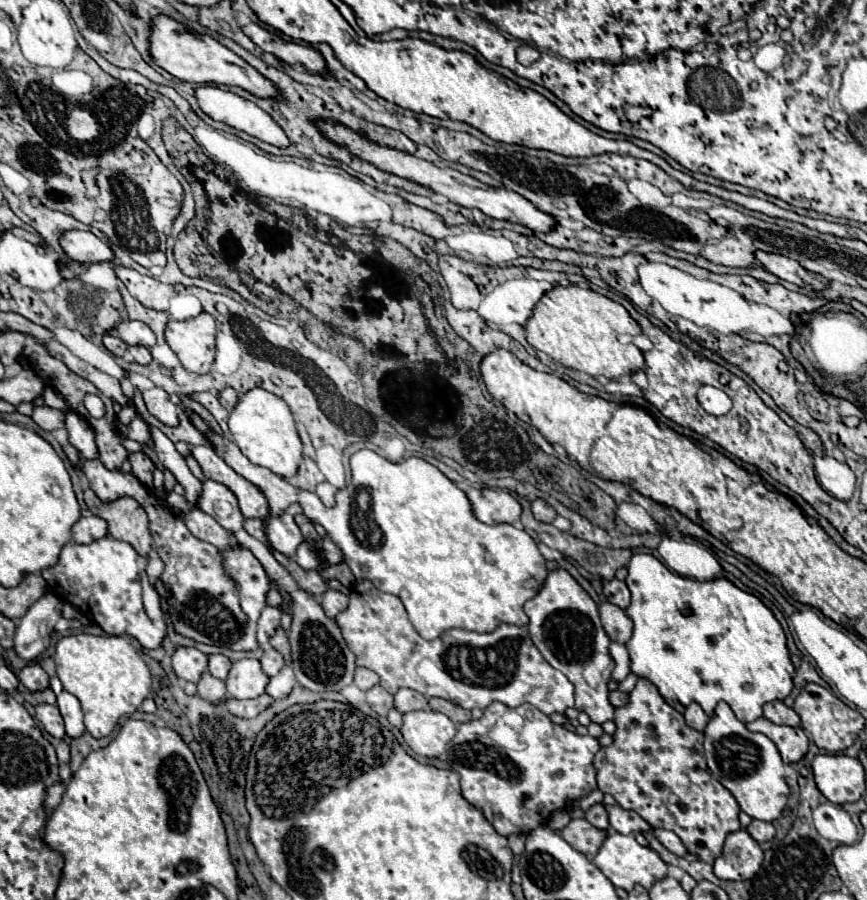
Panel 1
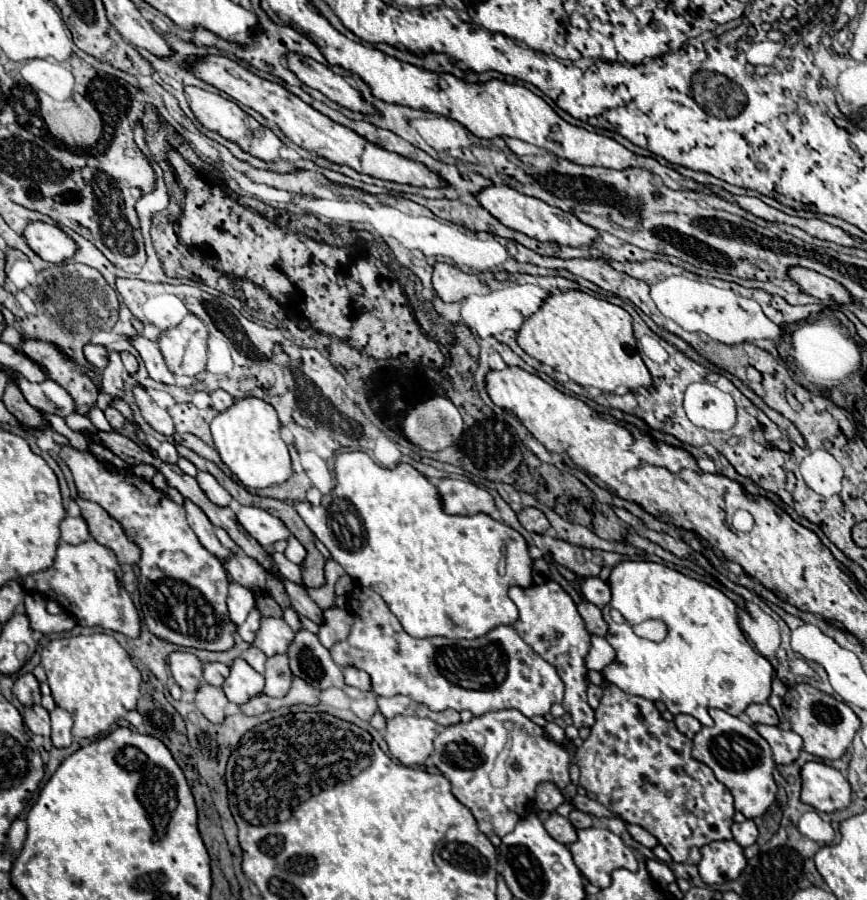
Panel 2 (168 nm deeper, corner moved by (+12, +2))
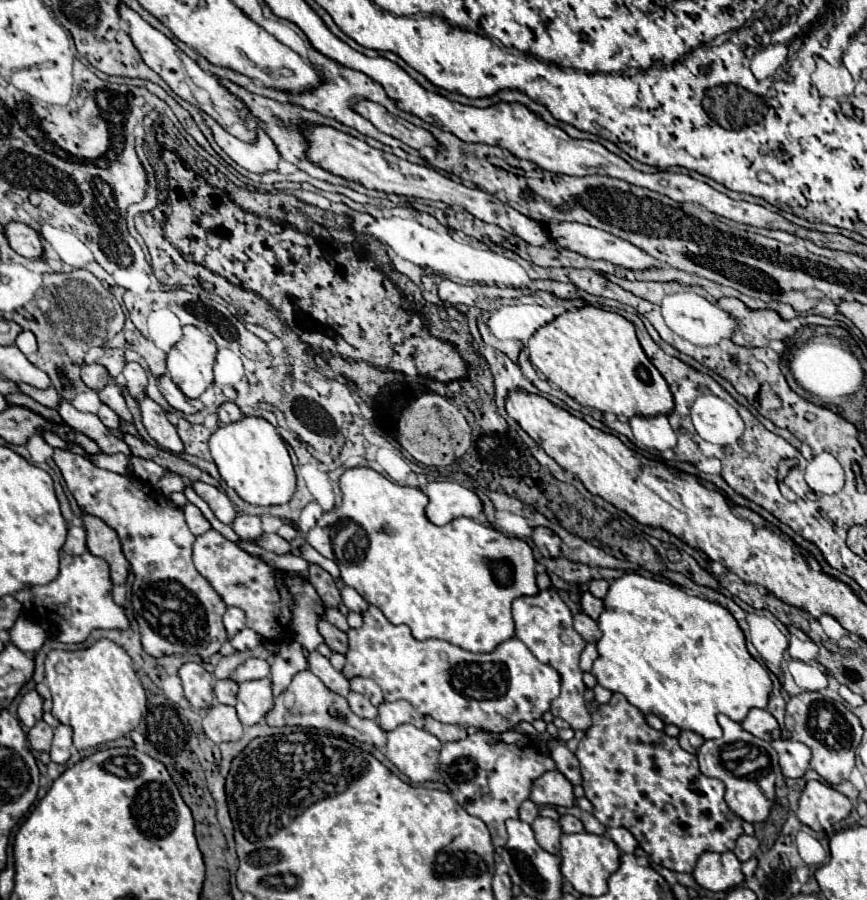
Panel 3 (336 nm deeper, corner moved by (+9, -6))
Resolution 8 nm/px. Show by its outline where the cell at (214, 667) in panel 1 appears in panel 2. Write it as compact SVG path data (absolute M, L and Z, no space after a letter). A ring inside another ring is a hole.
M205 663L203 667L203 679L213 687L221 687L227 675L229 675L229 667L223 663Z

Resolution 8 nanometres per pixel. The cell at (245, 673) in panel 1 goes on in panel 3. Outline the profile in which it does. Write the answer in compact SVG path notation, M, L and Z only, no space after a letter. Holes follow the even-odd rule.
M270 679L244 681L240 683L240 691L236 695L236 711L242 725L256 725L264 721L266 711L274 705Z

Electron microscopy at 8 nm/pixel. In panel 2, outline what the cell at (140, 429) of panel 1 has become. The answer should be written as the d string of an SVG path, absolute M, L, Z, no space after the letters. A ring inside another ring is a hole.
M107 407L107 409L105 409L105 417L107 417L107 421L111 423L111 427L113 427L115 431L121 431L121 429L123 429L125 417L123 417L115 407Z

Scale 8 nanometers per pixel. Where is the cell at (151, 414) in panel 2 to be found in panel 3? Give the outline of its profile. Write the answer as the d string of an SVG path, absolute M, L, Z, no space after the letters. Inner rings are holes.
M142 397L140 401L140 411L142 411L142 423L148 431L148 435L164 449L170 449L172 453L182 453L184 445L176 433L176 427L166 419L164 409L154 403L150 397Z

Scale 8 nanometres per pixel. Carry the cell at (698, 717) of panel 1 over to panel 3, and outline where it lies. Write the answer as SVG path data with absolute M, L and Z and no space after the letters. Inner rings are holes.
M680 731L678 741L680 741L680 747L686 749L688 753L696 753L700 749L700 745L704 743L704 739L694 731Z

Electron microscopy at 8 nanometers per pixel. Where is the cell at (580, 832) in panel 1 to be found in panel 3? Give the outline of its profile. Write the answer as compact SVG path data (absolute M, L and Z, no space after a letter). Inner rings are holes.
M536 817L536 821L532 823L532 829L534 829L534 833L536 833L538 843L540 843L546 851L550 851L550 853L554 853L554 855L560 853L562 827L560 827L558 821L548 819L548 817L540 817L540 819Z

